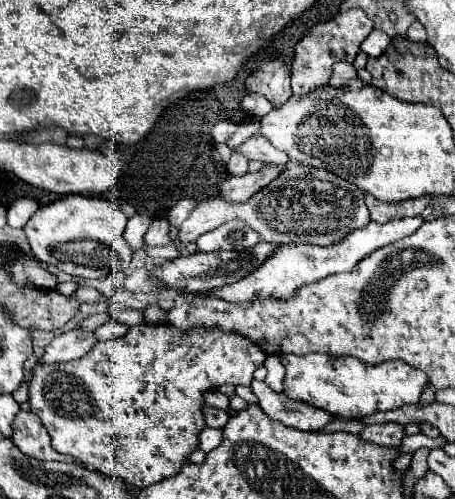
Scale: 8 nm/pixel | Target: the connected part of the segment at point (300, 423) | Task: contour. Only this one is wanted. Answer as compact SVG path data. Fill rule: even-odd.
M253 379L251 391L259 399L259 407L273 421L279 421L287 427L293 427L299 431L323 431L325 425L335 419L331 417L331 413L323 413L321 409L315 409L313 405L291 401L291 397L287 397L285 393L275 393L263 381Z

